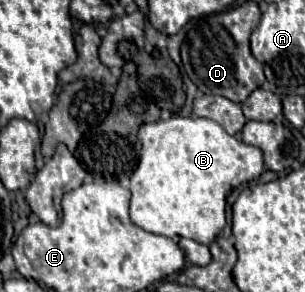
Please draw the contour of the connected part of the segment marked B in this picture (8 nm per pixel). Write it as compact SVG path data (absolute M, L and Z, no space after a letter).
M172 113L168 121L144 123L138 131L142 155L130 177L130 219L148 233L188 237L210 245L226 225L228 193L264 171L262 151L228 135L216 121Z

